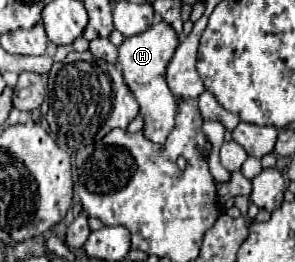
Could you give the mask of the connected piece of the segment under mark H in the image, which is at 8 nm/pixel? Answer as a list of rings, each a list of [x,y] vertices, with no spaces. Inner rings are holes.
[[[154,22],[146,32],[130,36],[124,40],[124,44],[118,48],[120,56],[118,62],[122,66],[124,82],[130,88],[132,96],[140,104],[140,118],[144,120],[142,134],[154,142],[154,144],[164,144],[168,134],[176,126],[176,114],[178,114],[178,100],[172,94],[172,90],[166,86],[166,66],[172,60],[176,48],[178,48],[178,36],[168,28],[168,24]]]

